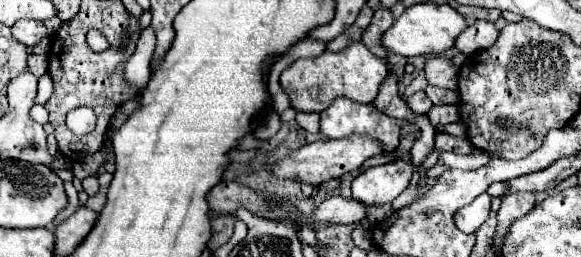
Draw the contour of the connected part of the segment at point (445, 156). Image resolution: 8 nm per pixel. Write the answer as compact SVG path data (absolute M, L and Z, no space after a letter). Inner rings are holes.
M475 151L471 155L453 155L453 153L441 153L439 161L443 161L449 167L459 167L459 169L477 169L483 167L489 161L489 153Z

